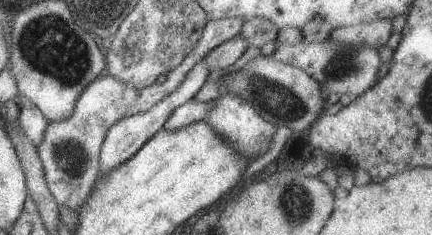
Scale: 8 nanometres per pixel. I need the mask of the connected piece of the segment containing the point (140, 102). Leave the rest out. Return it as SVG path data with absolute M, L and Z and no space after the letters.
M240 17L208 21L192 52L167 74L167 79L163 84L154 83L137 89L117 81L112 75L104 72L84 88L78 97L73 114L68 118L49 122L45 128L44 138L38 146L45 179L56 202L77 211L79 206L90 196L91 190L100 176L101 146L107 130L120 119L139 115L154 108L155 104L179 88L187 74L205 58L208 52L236 35L240 35L244 22L246 21Z

